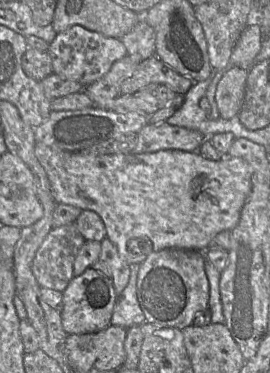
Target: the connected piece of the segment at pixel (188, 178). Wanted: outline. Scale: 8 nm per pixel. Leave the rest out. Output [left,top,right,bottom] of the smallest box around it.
[35,142,252,265]

